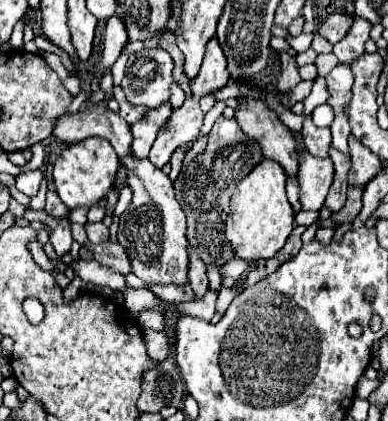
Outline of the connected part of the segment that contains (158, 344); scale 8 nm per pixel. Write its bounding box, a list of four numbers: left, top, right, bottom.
[142,328,170,362]

